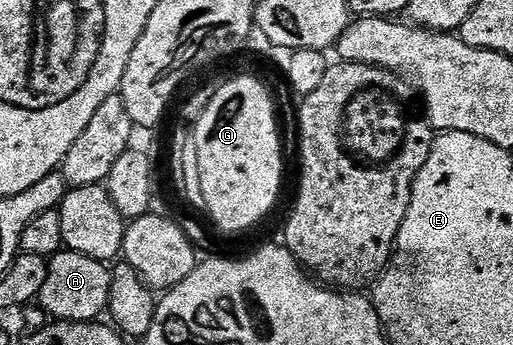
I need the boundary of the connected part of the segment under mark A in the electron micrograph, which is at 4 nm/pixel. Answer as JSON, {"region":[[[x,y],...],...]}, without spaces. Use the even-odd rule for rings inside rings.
{"region":[[[67,250],[57,252],[48,260],[46,282],[40,291],[38,304],[41,304],[56,322],[82,324],[103,317],[100,315],[105,315],[113,277],[108,268],[105,261],[86,258],[86,254]]]}

